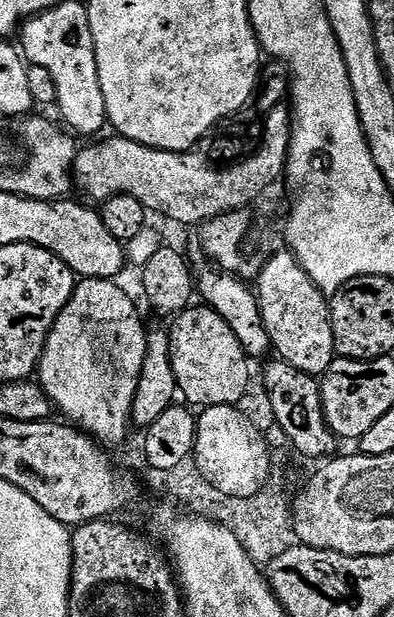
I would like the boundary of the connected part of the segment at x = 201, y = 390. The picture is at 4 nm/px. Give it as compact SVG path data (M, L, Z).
M206 304L192 305L172 322L175 323L169 326L169 333L173 376L179 385L182 401L198 408L238 404L253 382L252 363L241 348L241 340L233 336L229 324L225 324L225 320L221 320L221 316Z

